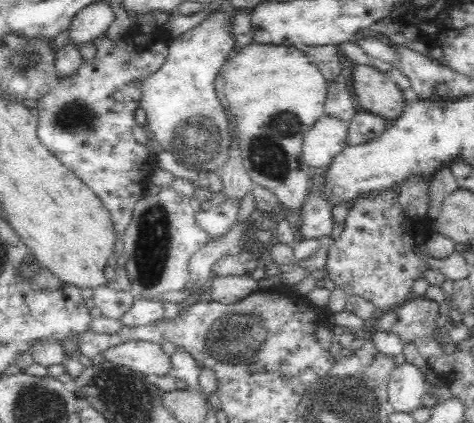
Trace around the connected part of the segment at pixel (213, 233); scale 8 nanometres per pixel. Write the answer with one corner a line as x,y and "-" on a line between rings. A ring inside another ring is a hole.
225,199
218,205
213,205
207,211
195,212
195,221
207,232
207,242
214,242
224,236
233,224
238,223
237,210
239,204

